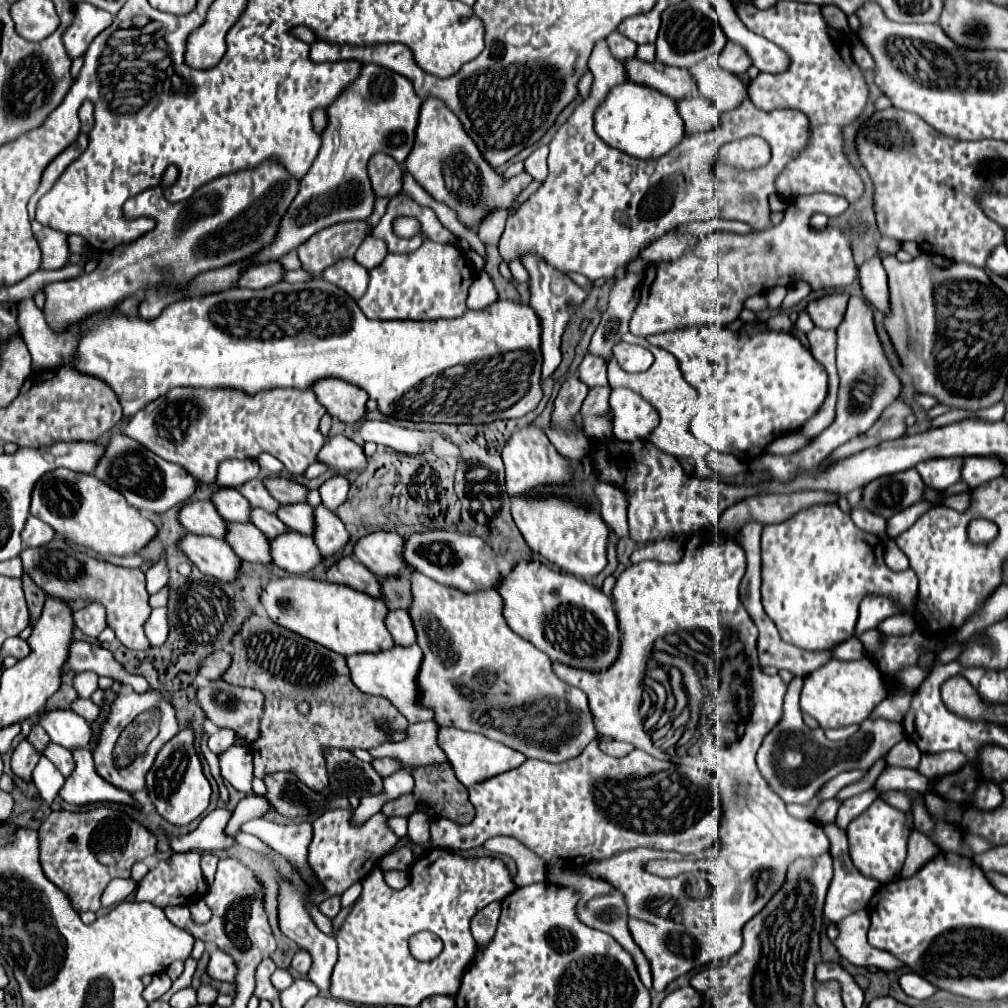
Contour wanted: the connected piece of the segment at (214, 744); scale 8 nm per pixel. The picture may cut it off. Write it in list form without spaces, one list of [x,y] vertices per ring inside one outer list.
[[[218,729],[214,735],[210,735],[208,747],[212,753],[222,753],[230,745],[234,745],[234,739],[236,739],[236,733],[232,729]]]

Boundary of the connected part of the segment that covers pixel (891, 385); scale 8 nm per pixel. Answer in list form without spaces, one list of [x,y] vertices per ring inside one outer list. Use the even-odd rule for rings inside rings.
[[[850,297],[846,315],[842,323],[838,325],[838,375],[840,375],[840,393],[836,401],[836,421],[824,433],[812,439],[812,445],[806,445],[800,449],[800,453],[792,453],[792,457],[776,457],[772,453],[762,453],[752,461],[752,469],[760,471],[770,471],[772,477],[780,481],[788,481],[794,477],[798,471],[808,471],[816,467],[820,461],[830,457],[830,453],[850,441],[852,437],[858,437],[860,433],[866,433],[880,417],[880,413],[898,399],[902,391],[902,383],[894,369],[888,363],[888,357],[884,353],[884,347],[878,339],[876,327],[874,327],[874,313],[870,305],[862,297]],[[862,383],[874,383],[874,385],[862,385]],[[868,387],[868,389],[866,389]],[[870,391],[870,395],[866,393]]]

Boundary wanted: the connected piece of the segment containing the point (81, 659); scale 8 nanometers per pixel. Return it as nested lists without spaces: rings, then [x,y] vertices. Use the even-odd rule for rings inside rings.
[[[74,641],[70,647],[68,667],[76,673],[92,671],[98,677],[110,677],[120,685],[130,685],[136,693],[146,693],[150,689],[148,681],[138,675],[130,675],[122,665],[112,657],[112,653],[100,645],[88,645],[84,641]]]

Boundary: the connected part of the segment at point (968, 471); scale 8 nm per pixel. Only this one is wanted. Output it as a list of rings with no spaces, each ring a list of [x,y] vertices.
[[[966,457],[962,467],[962,479],[970,485],[970,489],[992,481],[1002,475],[1004,469],[1000,469],[1000,461],[996,457]]]

